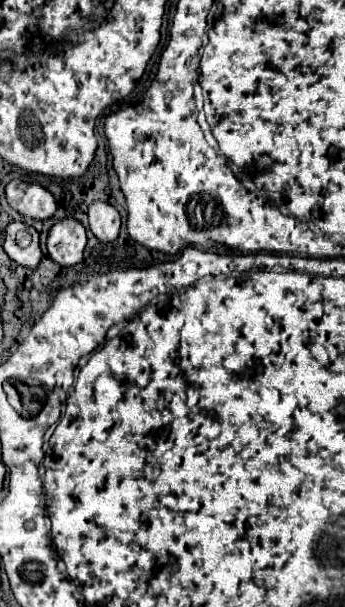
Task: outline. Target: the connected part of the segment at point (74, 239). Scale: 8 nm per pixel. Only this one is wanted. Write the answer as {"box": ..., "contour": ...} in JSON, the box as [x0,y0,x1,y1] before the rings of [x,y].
{"box":[48,220,86,266],"contour":[[[60,220],[52,226],[48,236],[48,254],[58,266],[76,266],[84,258],[86,230],[76,220]]]}

